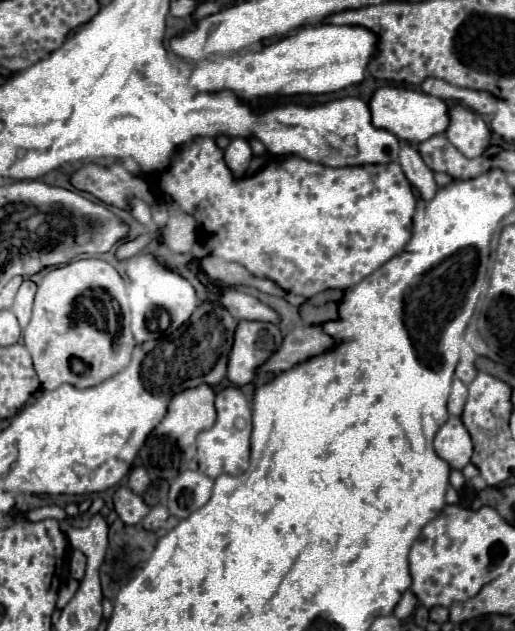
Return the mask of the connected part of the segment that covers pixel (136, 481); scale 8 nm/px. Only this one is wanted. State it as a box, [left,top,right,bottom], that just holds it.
[128,467,150,495]

